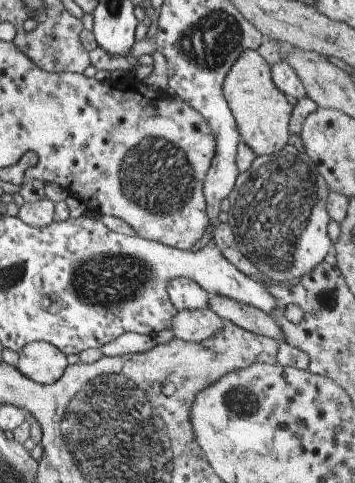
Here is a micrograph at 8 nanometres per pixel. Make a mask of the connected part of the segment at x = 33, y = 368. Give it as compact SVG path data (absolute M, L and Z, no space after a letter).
M31 342L17 352L16 368L26 378L40 384L57 381L68 366L65 354L47 342Z

